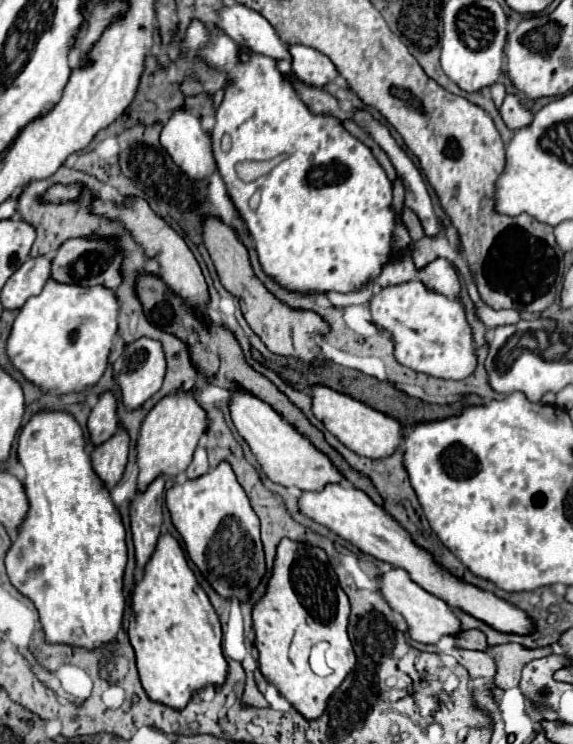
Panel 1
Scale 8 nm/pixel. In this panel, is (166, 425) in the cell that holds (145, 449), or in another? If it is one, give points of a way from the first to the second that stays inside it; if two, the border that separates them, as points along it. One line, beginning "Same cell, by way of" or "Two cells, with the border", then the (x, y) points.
Same cell, by way of (154, 434)

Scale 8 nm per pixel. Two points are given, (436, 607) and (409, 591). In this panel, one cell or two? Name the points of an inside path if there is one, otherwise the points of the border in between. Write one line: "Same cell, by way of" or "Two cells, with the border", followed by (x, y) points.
Same cell, by way of (422, 599)

